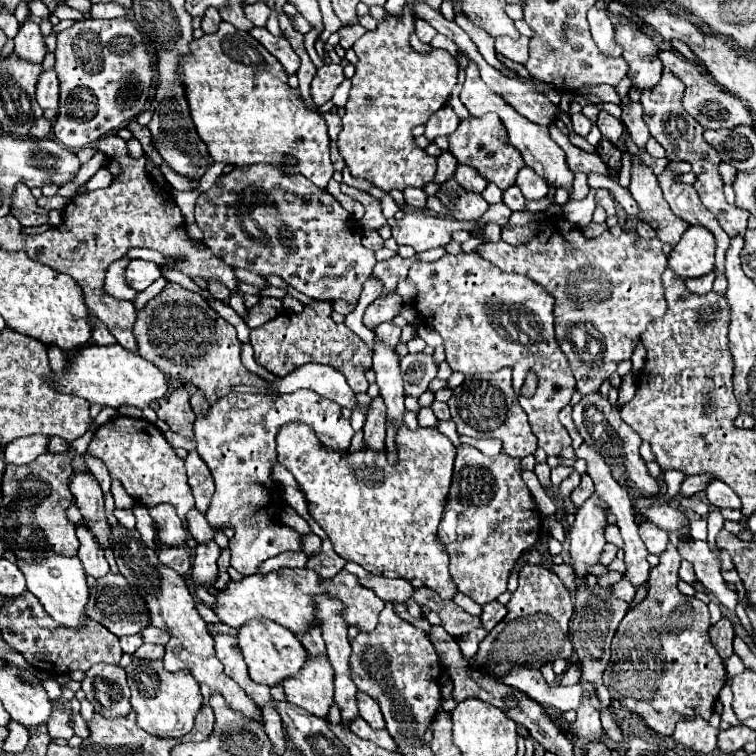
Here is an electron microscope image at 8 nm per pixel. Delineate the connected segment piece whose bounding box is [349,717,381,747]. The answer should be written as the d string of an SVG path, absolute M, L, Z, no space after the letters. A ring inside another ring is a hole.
M355 717L355 721L351 721L351 727L349 727L357 737L361 737L361 739L369 739L369 741L373 741L373 743L377 743L379 747L381 747L381 731L375 731L375 729L371 729L361 717Z

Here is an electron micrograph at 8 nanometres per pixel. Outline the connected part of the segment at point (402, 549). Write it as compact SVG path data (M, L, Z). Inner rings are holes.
M295 421L287 423L277 433L277 461L297 479L307 497L311 517L327 533L339 557L359 563L365 571L397 571L407 581L421 579L425 587L437 591L443 599L453 599L457 595L457 585L449 575L449 553L437 539L437 525L451 487L455 447L437 427L419 427L411 431L405 425L397 431L395 445L399 459L395 465L389 465L387 451L375 453L367 447L361 447L355 453L333 451L321 445L309 425Z

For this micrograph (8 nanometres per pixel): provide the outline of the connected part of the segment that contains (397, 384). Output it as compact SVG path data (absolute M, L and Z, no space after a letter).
M375 335L373 345L373 371L377 375L377 385L381 389L381 397L387 405L387 417L395 419L395 429L403 425L403 413L405 413L405 389L403 379L399 375L399 355L393 347L383 345L383 341Z

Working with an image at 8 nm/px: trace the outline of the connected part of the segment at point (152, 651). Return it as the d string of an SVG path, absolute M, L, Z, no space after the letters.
M143 643L137 651L135 657L139 659L163 659L165 647L163 645L153 645L153 643Z

